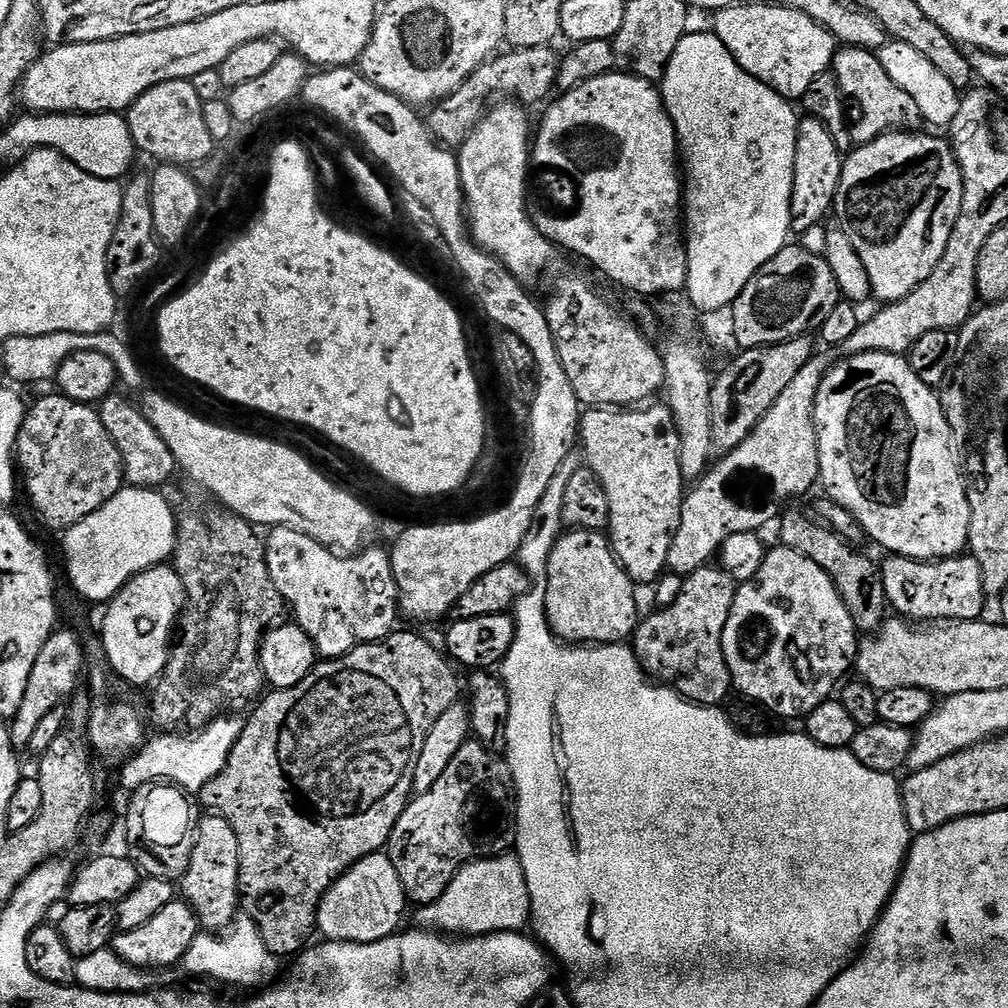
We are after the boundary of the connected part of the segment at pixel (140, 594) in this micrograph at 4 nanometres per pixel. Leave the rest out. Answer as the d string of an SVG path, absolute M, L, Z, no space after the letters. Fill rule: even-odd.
M157 566L130 578L107 605L102 625L106 658L110 658L110 667L126 682L152 686L160 679L168 665L174 629L185 603L182 578L178 578L175 567Z

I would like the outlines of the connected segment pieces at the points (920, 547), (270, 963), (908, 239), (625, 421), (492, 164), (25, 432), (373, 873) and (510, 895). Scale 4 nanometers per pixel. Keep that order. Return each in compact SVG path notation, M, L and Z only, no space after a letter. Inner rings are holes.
M863 352L857 356L845 356L837 359L828 369L816 395L816 405L812 422L816 425L818 434L818 458L820 459L819 483L824 484L823 495L833 500L838 506L842 506L853 516L861 528L865 537L885 548L885 553L905 556L911 560L948 560L952 556L959 556L968 547L968 535L970 534L970 502L966 477L960 471L960 463L956 461L956 454L952 446L952 431L948 425L948 419L944 413L944 407L940 404L937 389L926 386L918 374L908 365L904 356L895 356L885 352Z
M240 914L232 921L231 928L219 934L202 934L197 938L194 946L190 946L184 955L182 968L192 976L209 976L212 980L225 980L228 984L241 984L244 988L252 988L248 990L256 990L277 975L276 964L277 957L266 950L258 926L248 915Z
M924 130L888 132L874 142L853 147L844 156L834 216L840 219L838 227L846 230L850 242L854 242L877 301L898 302L930 278L934 266L938 266L942 254L946 254L950 234L958 222L958 214L962 214L963 189L962 172L951 143L947 139L927 136Z
M652 402L647 406L632 406L627 410L593 408L585 411L580 418L580 434L578 437L582 448L584 444L584 452L582 451L582 456L586 461L587 467L592 468L594 474L598 474L598 478L606 490L606 498L610 498L610 518L608 519L606 535L612 545L612 552L616 555L618 563L624 567L624 573L640 586L643 586L643 584L648 584L648 586L655 585L656 581L664 575L668 567L670 542L672 541L672 535L676 533L678 526L680 525L680 515L682 514L682 506L684 505L684 497L686 495L686 481L682 474L682 470L680 469L680 439L676 437L676 427L672 421L672 412L668 409L667 403L656 403L657 402Z
M500 102L495 106L487 109L486 115L480 119L476 124L476 129L466 138L466 142L458 149L458 159L460 162L460 177L462 178L462 190L464 191L464 199L466 201L466 223L468 225L469 233L479 248L483 248L485 252L490 253L491 256L501 260L506 266L506 270L510 270L510 274L514 274L514 278L519 280L525 286L532 286L532 283L539 278L544 272L544 267L552 260L552 252L554 252L554 245L540 233L539 228L532 225L532 218L530 215L530 128L528 132L528 116L523 107L516 102Z
M53 394L44 396L35 405L29 407L20 437L16 440L16 459L22 473L22 488L28 491L36 512L52 528L67 530L82 518L94 514L114 494L118 494L125 483L122 458L118 454L118 446L114 446L114 438L106 434L106 426L102 426L99 411L91 404L79 404L70 398Z
M383 851L362 858L344 876L340 876L322 898L318 906L316 927L325 941L354 942L369 944L385 940L401 927L406 897L398 870Z
M515 854L502 856L487 855L483 858L469 860L458 870L456 877L446 886L442 898L433 904L425 904L419 909L416 920L421 929L439 930L456 938L465 936L485 936L491 932L519 932L529 927L532 918L530 890L526 886L526 874L522 870L520 857Z

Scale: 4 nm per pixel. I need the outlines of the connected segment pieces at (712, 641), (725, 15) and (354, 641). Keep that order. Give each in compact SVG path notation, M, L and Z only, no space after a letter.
M705 566L694 570L694 574L684 577L682 595L678 602L656 610L653 616L648 616L636 625L634 635L630 640L630 647L636 653L636 660L645 673L653 681L664 686L674 686L686 700L693 704L705 706L723 705L728 692L733 691L732 675L726 666L726 658L722 650L722 634L726 630L726 622L730 618L730 606L734 606L734 598L738 584L731 573L720 566Z
M730 6L723 8L721 12L715 13L714 20L716 20L716 28L714 27L714 35L724 43L726 50L730 50L730 54L738 62L738 66L742 66L742 70L746 70L754 78L758 78L764 84L770 85L779 96L787 98L789 101L796 102L804 97L806 90L810 90L810 82L814 82L814 78L818 78L826 71L829 71L832 66L832 56L826 54L824 56L824 39L825 33L820 30L812 30L816 32L800 32L800 23L802 17L798 10L790 10L789 8L780 8L779 6Z
M273 528L267 533L266 543L264 545L264 557L266 558L266 566L270 570L270 578L274 582L274 586L278 590L278 594L282 594L285 605L293 612L294 622L303 632L314 642L317 653L324 658L335 658L344 656L350 650L354 650L359 644L369 644L375 640L384 640L397 627L396 616L398 617L398 593L396 591L396 579L394 578L394 570L392 569L392 558L387 551L384 552L380 548L365 547L363 550L355 554L341 554L325 544L314 542L314 538L310 538L306 534L302 534L298 530L290 530L289 528Z

